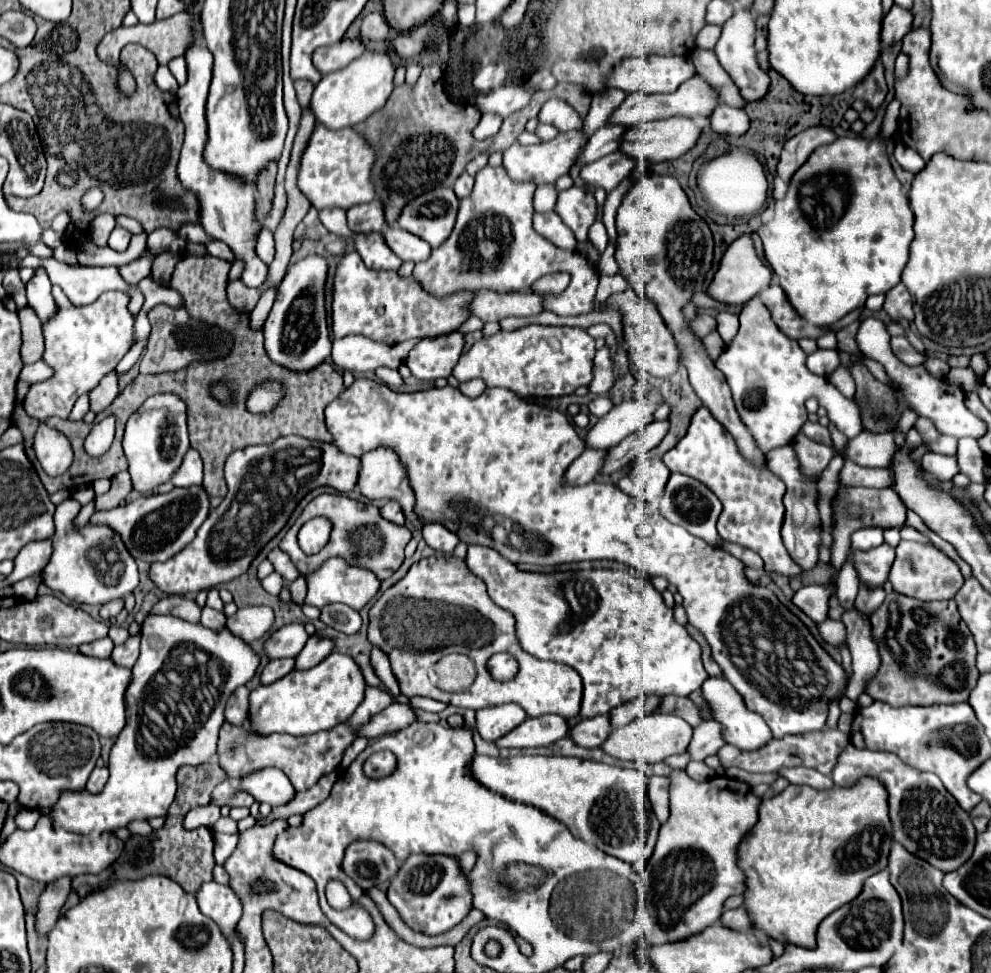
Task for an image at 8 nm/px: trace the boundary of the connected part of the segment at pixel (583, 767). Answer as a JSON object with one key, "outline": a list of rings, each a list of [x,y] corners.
{"outline":[[[475,756],[471,774],[485,788],[551,814],[577,838],[623,862],[643,864],[653,854],[659,822],[649,804],[647,778],[635,768],[617,768],[567,756]]]}

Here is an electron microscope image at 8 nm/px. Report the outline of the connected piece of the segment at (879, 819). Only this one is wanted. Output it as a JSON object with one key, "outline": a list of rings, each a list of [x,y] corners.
{"outline":[[[861,778],[855,786],[851,788],[831,788],[825,792],[811,790],[809,786],[787,786],[783,792],[763,798],[759,804],[759,822],[751,828],[751,832],[741,840],[737,846],[737,866],[741,868],[745,876],[745,892],[743,892],[743,910],[747,912],[751,924],[755,930],[765,934],[767,938],[773,938],[781,944],[795,944],[795,946],[805,946],[805,948],[815,948],[815,930],[823,918],[827,918],[831,912],[841,908],[843,904],[851,902],[857,898],[857,894],[863,888],[863,882],[877,874],[879,870],[887,868],[887,856],[889,856],[889,846],[891,846],[891,824],[887,818],[887,792],[883,790],[881,782],[875,782],[873,778]]]}

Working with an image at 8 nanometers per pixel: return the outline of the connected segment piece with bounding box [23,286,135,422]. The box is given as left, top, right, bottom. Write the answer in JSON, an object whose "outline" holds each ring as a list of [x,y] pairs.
{"outline":[[[53,286],[53,300],[57,304],[57,312],[43,324],[45,352],[41,358],[53,368],[53,376],[31,384],[23,400],[25,412],[39,422],[53,416],[69,418],[75,400],[83,392],[93,390],[99,380],[129,352],[135,322],[135,316],[127,310],[129,296],[125,292],[105,292],[93,304],[75,306],[59,286]]]}

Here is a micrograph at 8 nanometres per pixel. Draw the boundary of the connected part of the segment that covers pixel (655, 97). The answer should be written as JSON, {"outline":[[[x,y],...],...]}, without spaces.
{"outline":[[[693,76],[687,82],[683,82],[683,86],[679,86],[679,90],[673,94],[643,94],[643,92],[627,94],[625,100],[621,102],[621,106],[617,106],[613,110],[607,124],[633,126],[635,122],[651,122],[651,120],[659,120],[659,118],[671,118],[671,116],[695,116],[695,114],[709,116],[711,110],[717,106],[717,102],[719,102],[717,92],[703,78]]]}

